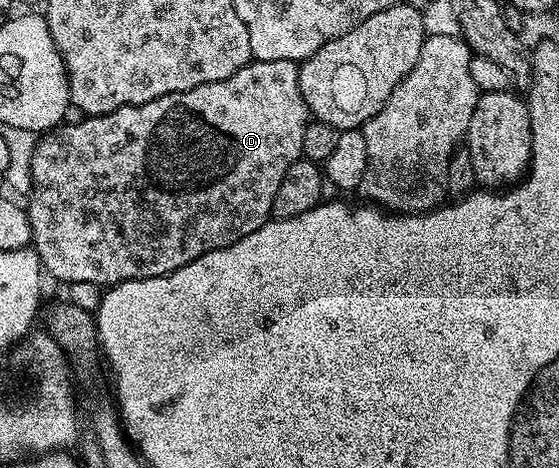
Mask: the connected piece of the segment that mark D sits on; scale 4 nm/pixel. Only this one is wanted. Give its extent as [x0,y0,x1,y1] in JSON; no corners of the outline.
[25,60,309,286]

